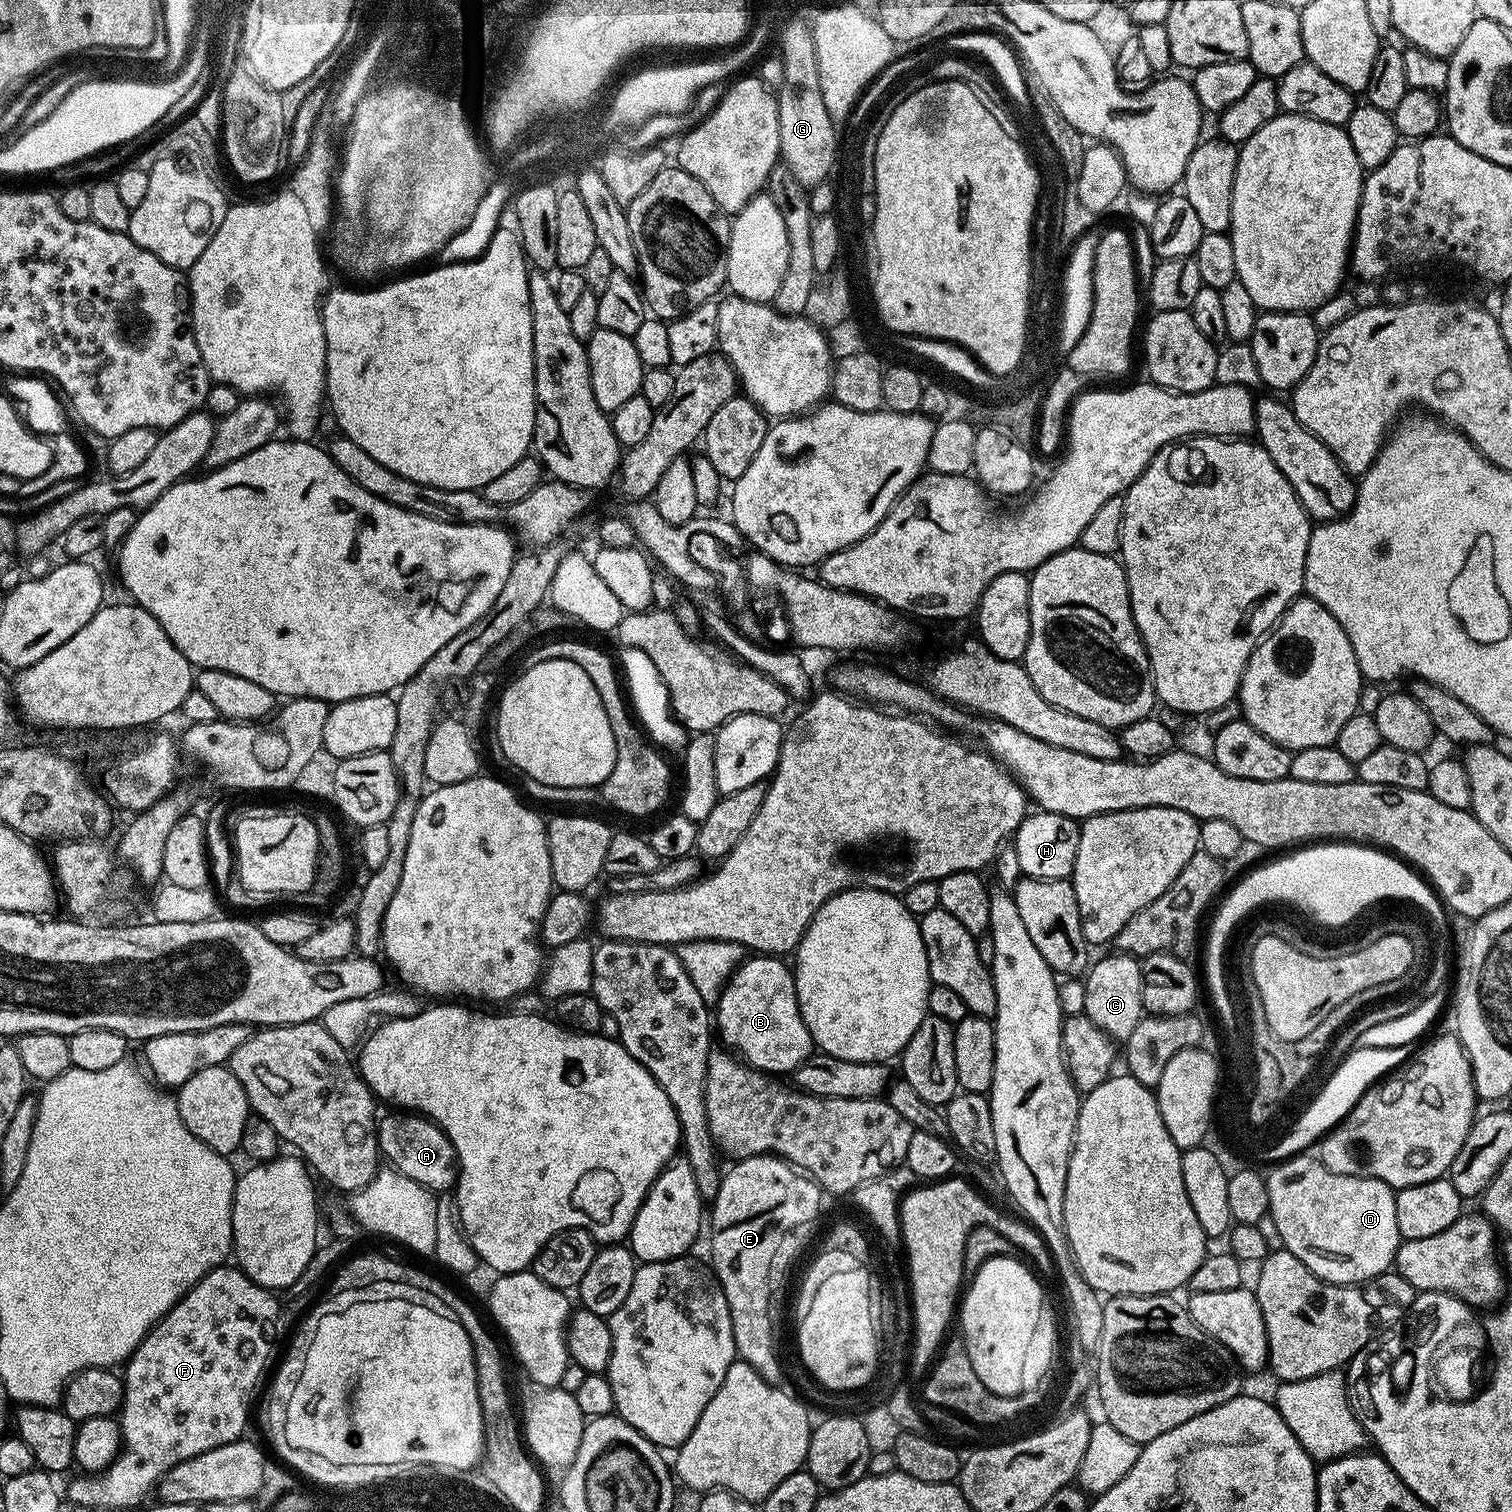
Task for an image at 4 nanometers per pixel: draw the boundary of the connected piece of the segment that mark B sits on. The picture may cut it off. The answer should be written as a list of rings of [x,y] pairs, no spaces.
[[[756,954],[745,959],[732,973],[720,991],[719,1000],[714,1004],[714,1024],[718,1029],[718,1040],[725,1049],[731,1050],[744,1063],[760,1072],[781,1074],[795,1073],[796,1069],[813,1055],[812,1035],[800,1013],[796,997],[796,977],[793,969],[783,964],[783,959],[772,954]]]

